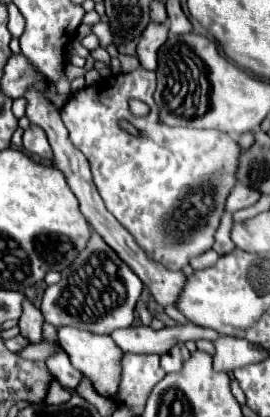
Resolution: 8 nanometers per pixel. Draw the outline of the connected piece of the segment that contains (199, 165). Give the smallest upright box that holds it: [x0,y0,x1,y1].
[61,68,241,270]

